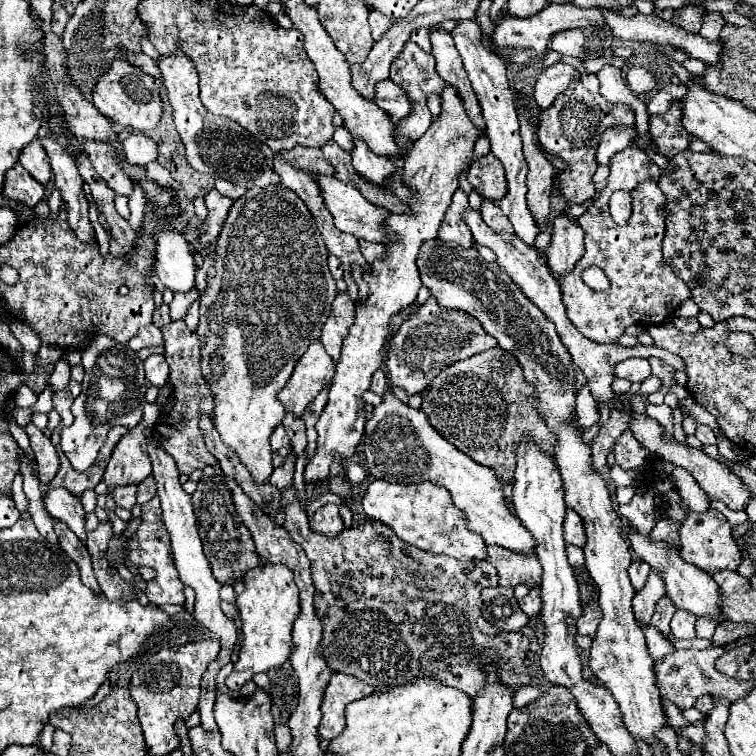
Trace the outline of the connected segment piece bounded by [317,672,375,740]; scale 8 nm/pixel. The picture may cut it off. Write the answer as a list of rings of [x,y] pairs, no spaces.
[[[333,672],[329,686],[325,690],[325,698],[321,704],[321,724],[319,724],[319,738],[321,740],[333,740],[335,736],[339,736],[345,728],[345,716],[343,710],[349,702],[353,700],[361,700],[369,694],[373,694],[375,688],[357,680],[355,676],[343,674],[343,672]]]

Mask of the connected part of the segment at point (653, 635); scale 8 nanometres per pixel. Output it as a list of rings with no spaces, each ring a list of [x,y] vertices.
[[[639,622],[639,626],[641,626],[641,630],[645,632],[647,648],[649,648],[649,654],[651,654],[651,658],[653,658],[655,664],[659,664],[667,654],[675,652],[673,642],[671,642],[663,632],[659,632],[655,626],[651,626],[651,624],[641,624],[641,622]]]

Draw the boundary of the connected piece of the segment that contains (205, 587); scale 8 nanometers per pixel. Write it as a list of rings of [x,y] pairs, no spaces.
[[[151,430],[147,432],[147,450],[149,456],[153,460],[153,478],[157,482],[157,494],[161,498],[161,510],[163,510],[163,522],[165,528],[171,536],[171,550],[173,550],[173,560],[175,560],[175,568],[179,572],[179,580],[187,586],[191,586],[195,590],[195,618],[209,628],[211,632],[215,632],[221,640],[221,652],[217,656],[217,660],[213,660],[213,664],[209,664],[209,668],[205,670],[205,676],[201,680],[201,698],[199,698],[199,712],[201,712],[201,726],[205,730],[213,730],[217,728],[215,718],[213,718],[213,704],[215,704],[215,676],[217,672],[231,662],[231,654],[233,654],[233,646],[237,640],[237,628],[235,624],[221,612],[219,608],[219,588],[221,584],[215,580],[211,566],[203,554],[203,546],[201,546],[201,538],[197,534],[197,526],[195,526],[195,514],[193,514],[193,504],[191,504],[191,494],[187,494],[179,482],[179,470],[175,466],[175,460],[159,448],[157,438],[151,438]]]

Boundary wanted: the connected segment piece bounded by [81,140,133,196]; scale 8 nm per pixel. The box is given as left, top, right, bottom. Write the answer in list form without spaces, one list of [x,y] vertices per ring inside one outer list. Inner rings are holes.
[[[81,140],[81,146],[89,154],[89,160],[97,174],[109,184],[109,188],[113,188],[117,194],[129,196],[133,184],[121,166],[121,158],[117,156],[115,146],[101,140]]]

